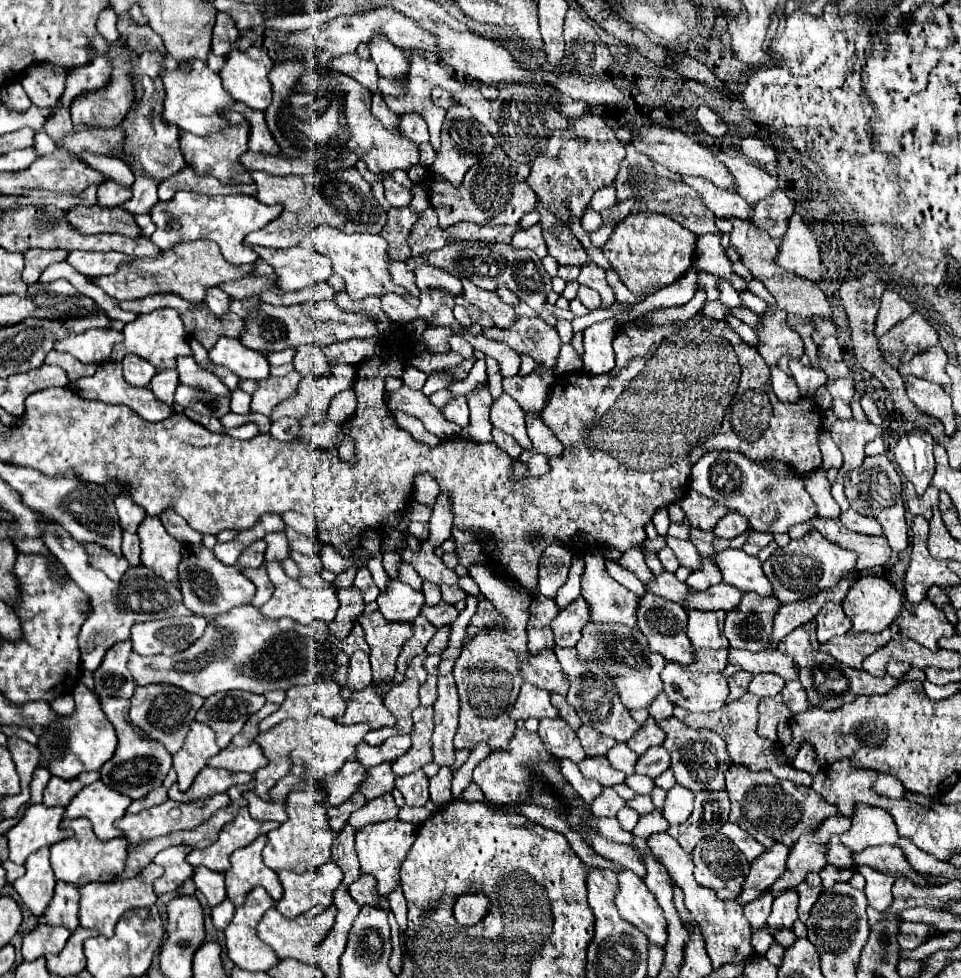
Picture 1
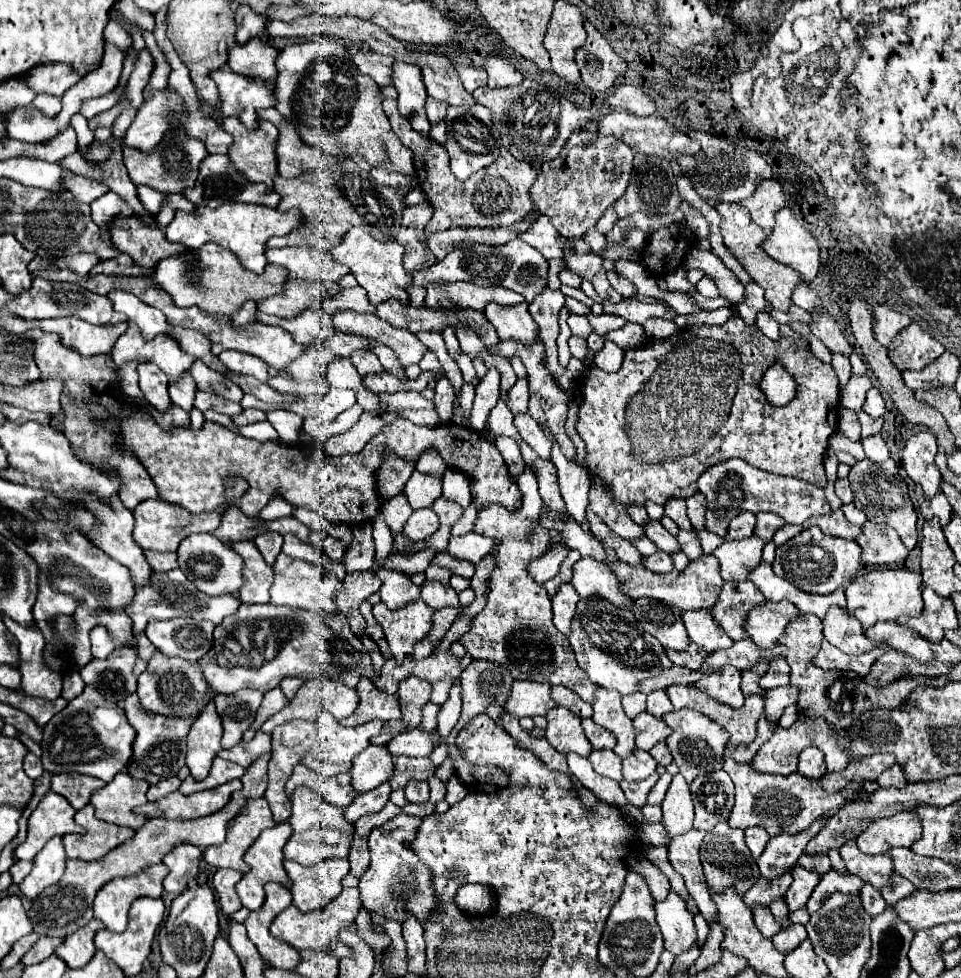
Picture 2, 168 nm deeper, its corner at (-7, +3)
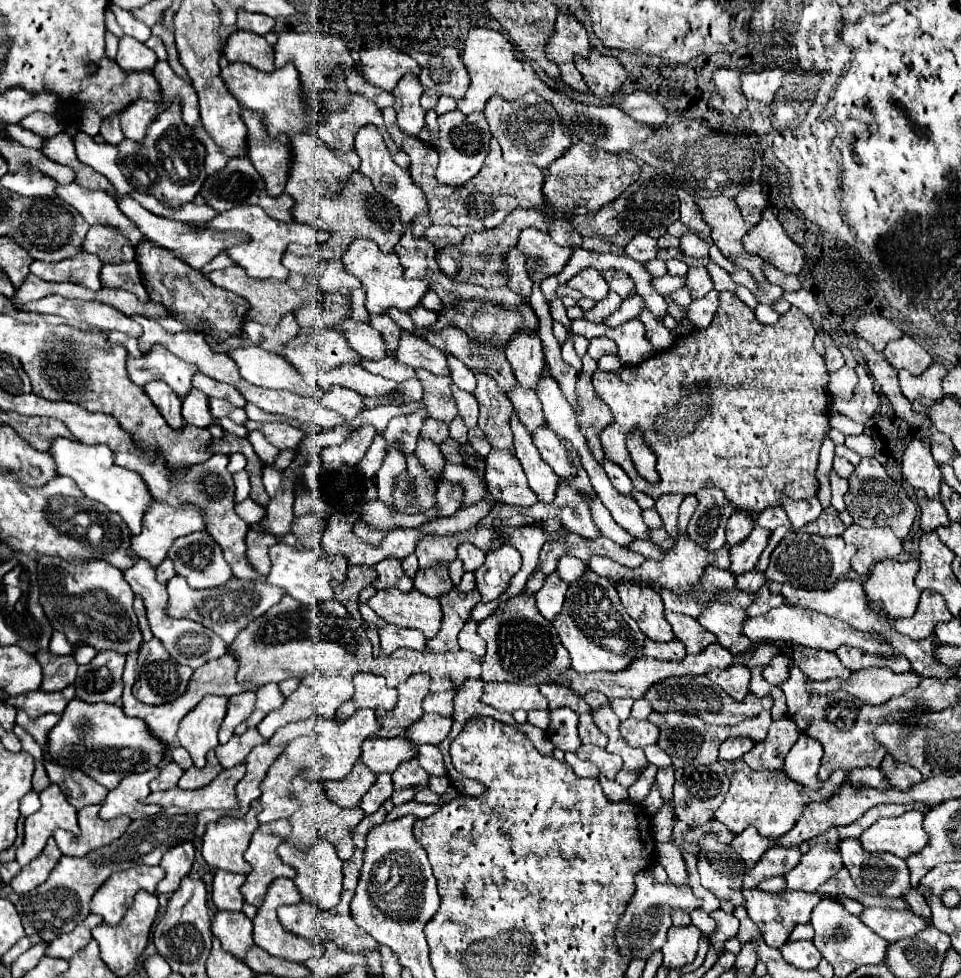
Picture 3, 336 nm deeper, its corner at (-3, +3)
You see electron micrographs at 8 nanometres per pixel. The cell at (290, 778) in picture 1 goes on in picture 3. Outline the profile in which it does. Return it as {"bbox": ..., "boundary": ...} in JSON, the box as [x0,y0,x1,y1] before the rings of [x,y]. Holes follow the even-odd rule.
{"bbox":[323,761,377,807],"boundary":[[[361,761],[355,763],[353,771],[341,781],[323,781],[325,791],[333,803],[339,807],[357,807],[361,797],[371,789],[377,775],[369,771]]]}

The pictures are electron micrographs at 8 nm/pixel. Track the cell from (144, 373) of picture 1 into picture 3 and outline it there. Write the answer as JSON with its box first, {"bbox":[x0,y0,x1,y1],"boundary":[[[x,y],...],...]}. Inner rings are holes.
{"bbox":[145,381,185,431],"boundary":[[[151,381],[145,385],[145,393],[155,403],[163,419],[169,423],[169,427],[173,427],[175,431],[181,431],[181,427],[185,427],[185,421],[181,415],[181,399],[173,395],[173,389],[167,383]]]}

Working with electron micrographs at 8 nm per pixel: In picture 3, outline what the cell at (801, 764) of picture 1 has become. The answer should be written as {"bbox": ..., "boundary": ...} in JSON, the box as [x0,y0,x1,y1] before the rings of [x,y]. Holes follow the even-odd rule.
{"bbox":[783,735,848,795],"boundary":[[[801,735],[793,745],[793,749],[789,751],[789,755],[785,757],[783,769],[789,775],[789,779],[793,779],[795,783],[801,783],[803,787],[809,787],[814,791],[827,790],[828,794],[832,795],[839,785],[842,785],[848,772],[838,770],[827,781],[819,781],[817,771],[819,771],[821,757],[823,757],[821,743],[817,743],[807,735]]]}

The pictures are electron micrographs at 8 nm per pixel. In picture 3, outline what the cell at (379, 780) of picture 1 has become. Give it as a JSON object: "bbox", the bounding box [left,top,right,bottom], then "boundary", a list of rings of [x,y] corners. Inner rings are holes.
{"bbox":[393,759,429,789],"boundary":[[[411,759],[409,763],[401,763],[397,771],[393,773],[393,785],[395,789],[425,789],[429,785],[429,773],[417,763],[417,759]]]}

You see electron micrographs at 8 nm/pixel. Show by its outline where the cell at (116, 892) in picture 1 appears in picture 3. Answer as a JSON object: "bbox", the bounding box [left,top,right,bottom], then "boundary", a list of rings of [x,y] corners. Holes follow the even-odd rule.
{"bbox":[91,865,165,925],"boundary":[[[149,865],[117,871],[93,895],[91,911],[101,915],[105,923],[115,925],[117,921],[121,921],[121,917],[133,903],[135,893],[141,889],[155,893],[155,887],[163,877],[165,871],[161,867],[149,867]]]}

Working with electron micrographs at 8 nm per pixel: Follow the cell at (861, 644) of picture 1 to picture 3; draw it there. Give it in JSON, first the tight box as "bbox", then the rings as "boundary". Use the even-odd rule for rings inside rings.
{"bbox":[793,647,851,681],"boundary":[[[797,647],[793,651],[793,661],[795,665],[815,681],[825,681],[825,679],[847,679],[851,675],[849,669],[841,665],[835,653],[823,651],[823,649],[811,649],[811,647]]]}

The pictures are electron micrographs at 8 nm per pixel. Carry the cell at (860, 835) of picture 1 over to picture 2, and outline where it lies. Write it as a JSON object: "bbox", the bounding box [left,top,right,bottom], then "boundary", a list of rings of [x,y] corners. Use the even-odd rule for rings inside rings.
{"bbox":[857,813,921,855],"boundary":[[[897,813],[891,817],[877,819],[857,837],[857,847],[863,853],[877,855],[891,847],[911,847],[921,837],[921,825],[915,813]]]}

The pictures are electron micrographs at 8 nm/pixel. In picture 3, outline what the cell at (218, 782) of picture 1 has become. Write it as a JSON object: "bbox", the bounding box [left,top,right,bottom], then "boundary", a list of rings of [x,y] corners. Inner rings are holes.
{"bbox":[179,751,223,789],"boundary":[[[209,751],[209,753],[207,753],[207,765],[205,765],[203,769],[197,769],[195,765],[189,767],[189,769],[183,773],[183,777],[179,779],[179,787],[181,787],[181,789],[199,789],[199,787],[205,787],[205,785],[209,785],[221,771],[223,771],[223,767],[221,767],[221,763],[217,761],[215,753]]]}

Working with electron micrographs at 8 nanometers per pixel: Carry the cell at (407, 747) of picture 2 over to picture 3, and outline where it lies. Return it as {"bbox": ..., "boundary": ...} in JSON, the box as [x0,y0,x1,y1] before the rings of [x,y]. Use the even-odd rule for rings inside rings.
{"bbox":[405,713,453,747],"boundary":[[[425,713],[417,723],[413,723],[405,733],[407,737],[419,747],[423,743],[431,743],[431,745],[439,745],[451,731],[453,719],[451,717],[439,717],[439,715],[431,715]]]}

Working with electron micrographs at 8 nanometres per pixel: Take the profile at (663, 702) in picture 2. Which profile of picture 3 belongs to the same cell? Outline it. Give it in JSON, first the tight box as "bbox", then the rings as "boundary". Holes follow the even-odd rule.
{"bbox":[631,699,653,719],"boundary":[[[645,699],[635,701],[635,705],[633,705],[633,709],[631,709],[631,717],[633,717],[633,719],[647,719],[651,713],[653,713],[653,709],[651,709],[649,703],[645,703]]]}

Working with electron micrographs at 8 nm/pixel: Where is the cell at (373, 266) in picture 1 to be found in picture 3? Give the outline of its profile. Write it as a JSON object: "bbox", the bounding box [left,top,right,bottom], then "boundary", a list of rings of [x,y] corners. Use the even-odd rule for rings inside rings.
{"bbox":[343,239,429,315],"boundary":[[[357,239],[349,245],[347,253],[343,255],[343,265],[347,267],[347,271],[355,277],[361,279],[363,289],[367,293],[367,311],[369,315],[379,315],[385,313],[389,307],[395,307],[399,311],[411,311],[415,309],[423,295],[429,291],[429,283],[425,283],[423,279],[419,281],[407,281],[403,277],[403,267],[397,259],[395,253],[383,253],[377,243],[369,241],[369,239]]]}

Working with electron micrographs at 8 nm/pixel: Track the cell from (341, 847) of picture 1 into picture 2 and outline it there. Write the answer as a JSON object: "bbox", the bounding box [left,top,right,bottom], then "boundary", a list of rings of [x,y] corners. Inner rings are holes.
{"bbox":[343,833,369,887],"boundary":[[[353,833],[353,839],[351,839],[349,863],[351,863],[351,871],[343,879],[343,887],[357,887],[361,875],[369,867],[369,851],[367,851],[367,839],[365,837],[359,837],[355,833]]]}

